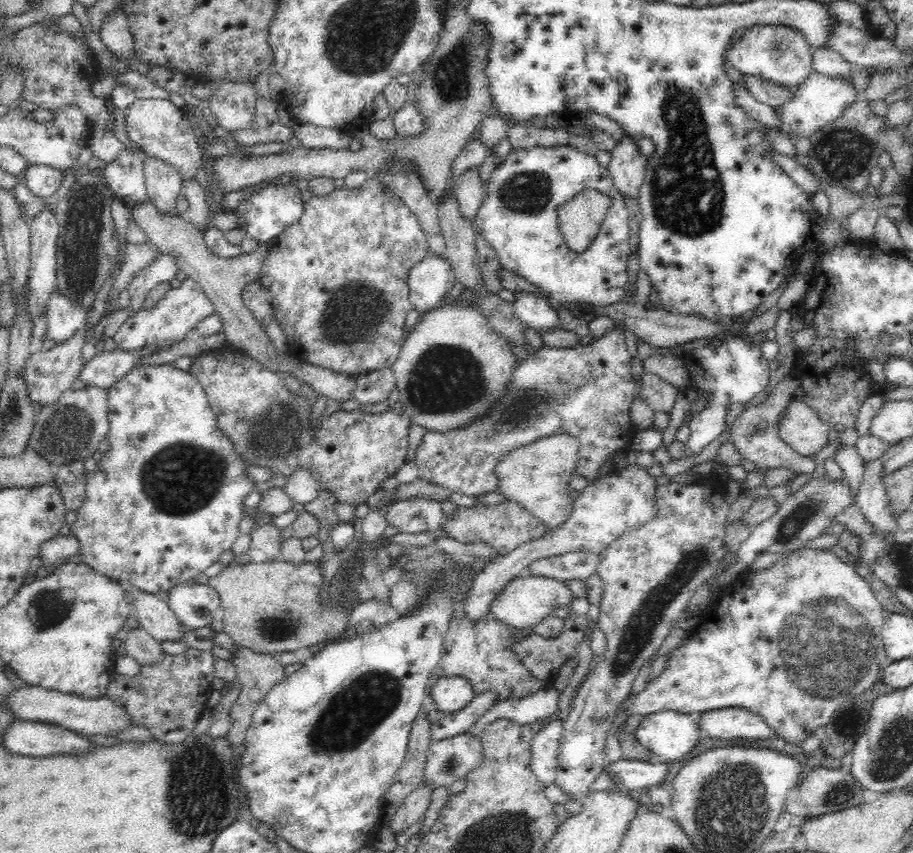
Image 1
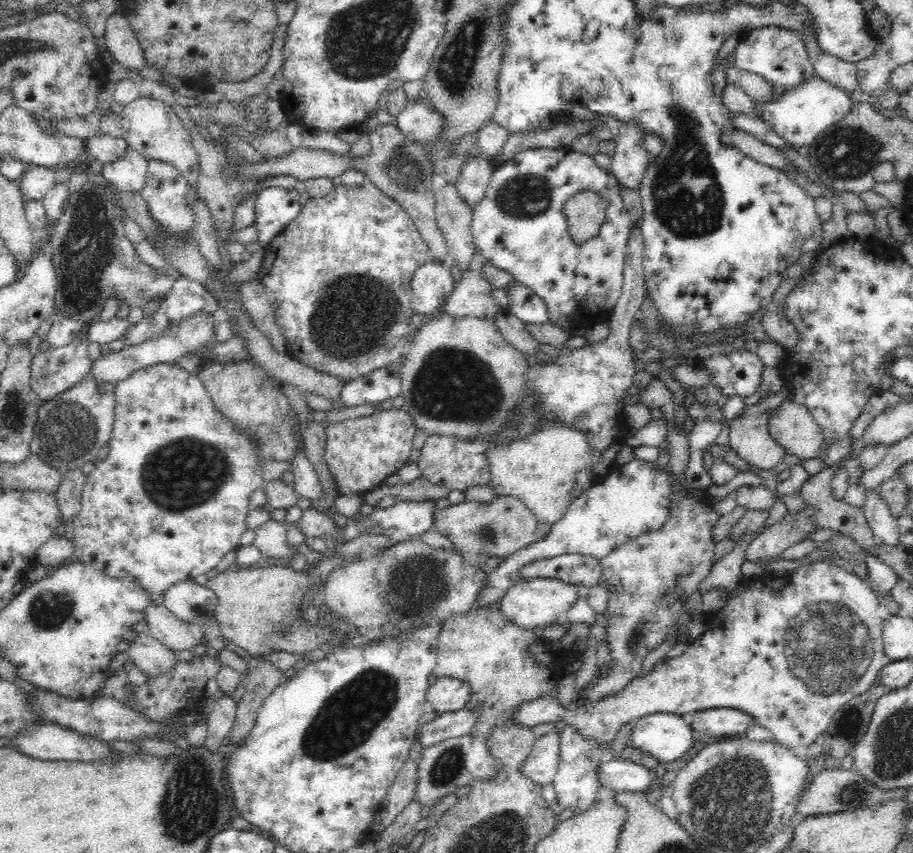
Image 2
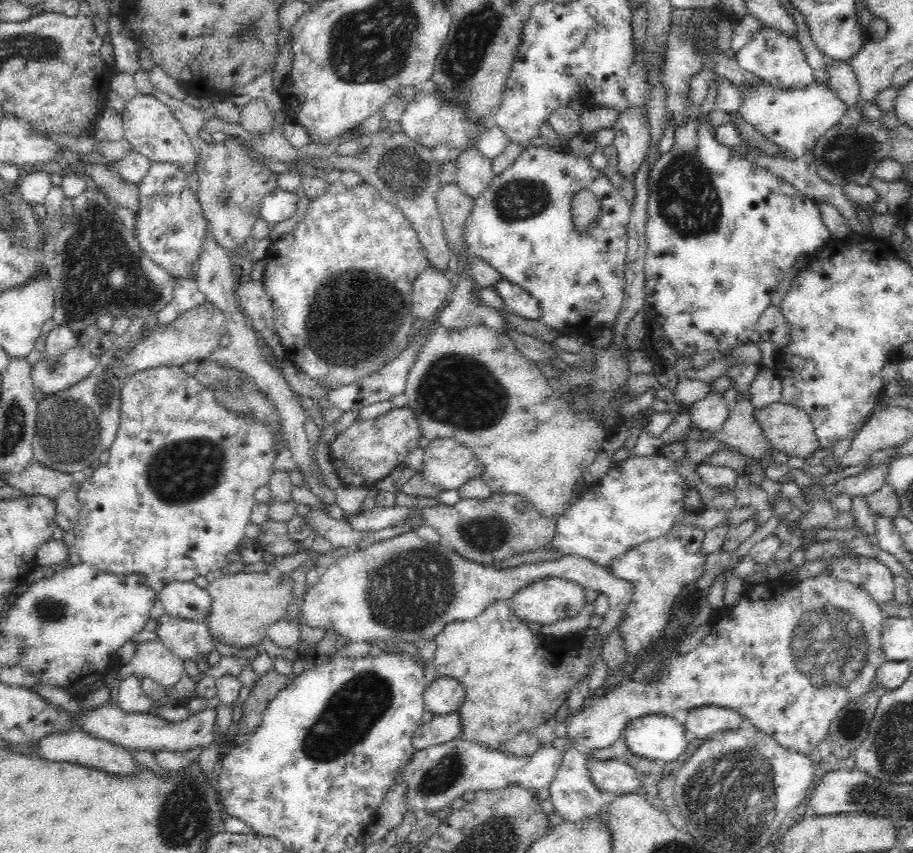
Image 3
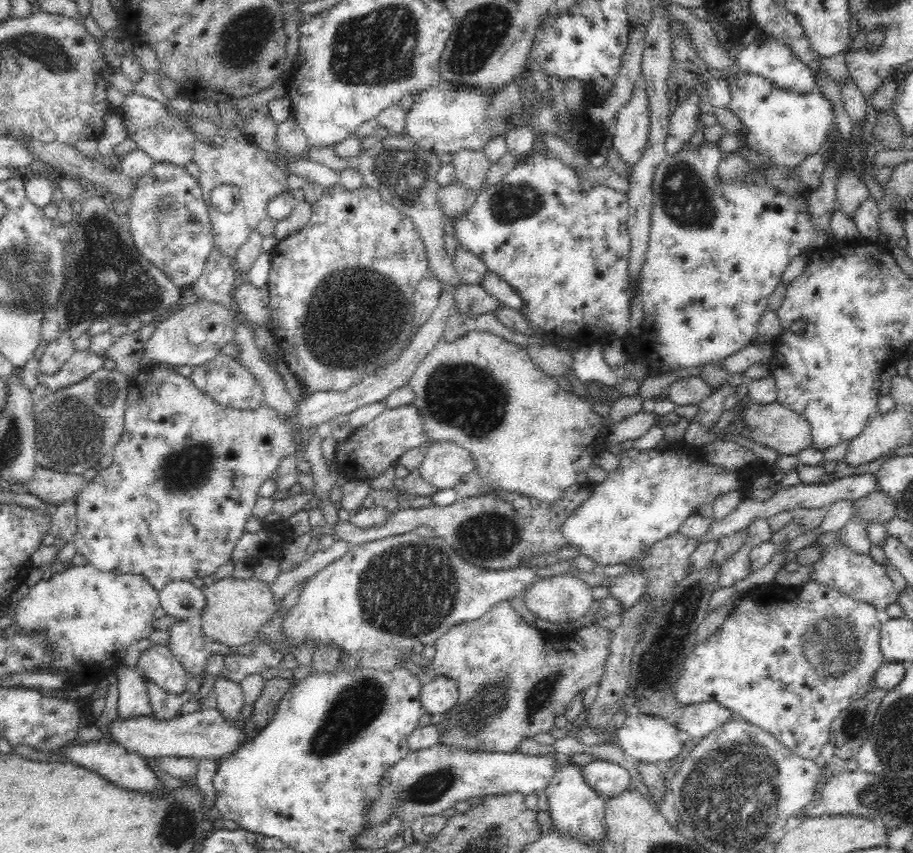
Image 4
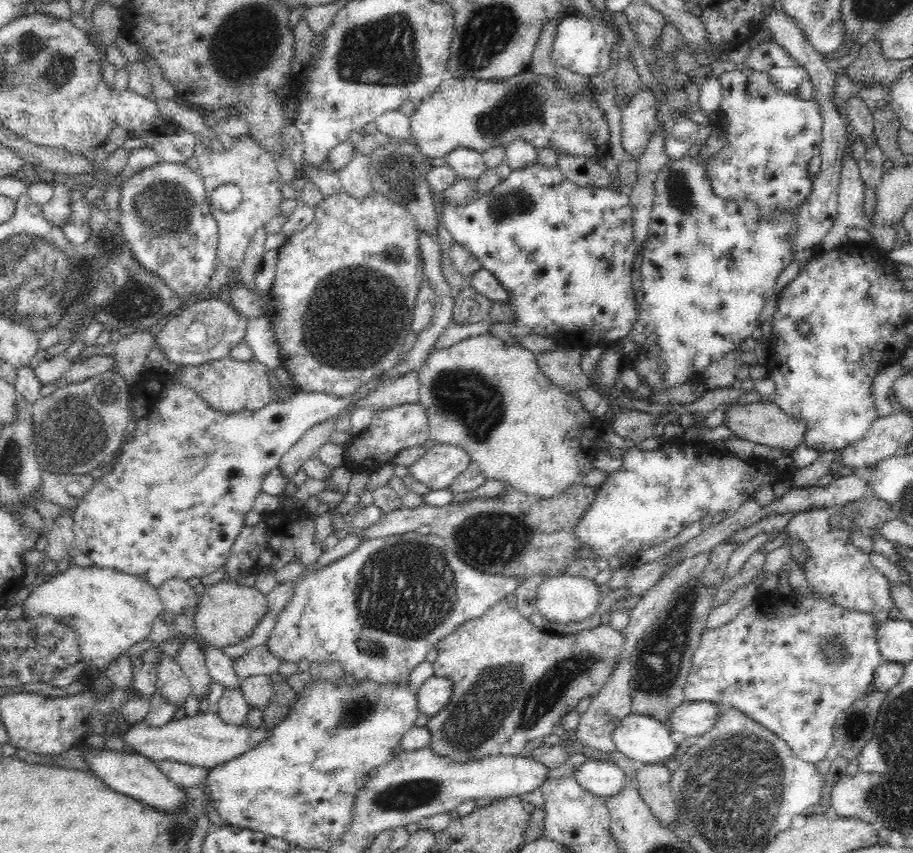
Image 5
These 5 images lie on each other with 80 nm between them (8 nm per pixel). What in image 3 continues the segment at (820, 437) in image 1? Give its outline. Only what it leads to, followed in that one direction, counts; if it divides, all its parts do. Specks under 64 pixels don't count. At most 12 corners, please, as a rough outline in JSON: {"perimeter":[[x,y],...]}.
{"perimeter":[[777,401],[753,416],[773,451],[819,448],[810,417]]}

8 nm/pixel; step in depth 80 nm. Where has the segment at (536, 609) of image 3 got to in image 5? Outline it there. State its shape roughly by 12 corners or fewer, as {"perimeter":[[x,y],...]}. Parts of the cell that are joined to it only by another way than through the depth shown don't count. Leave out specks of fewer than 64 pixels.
{"perimeter":[[566,573],[538,585],[536,608],[552,622],[584,622],[603,596]]}

